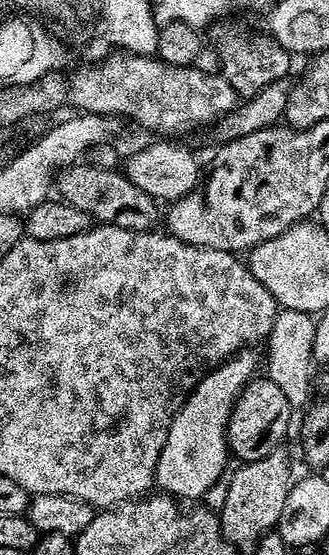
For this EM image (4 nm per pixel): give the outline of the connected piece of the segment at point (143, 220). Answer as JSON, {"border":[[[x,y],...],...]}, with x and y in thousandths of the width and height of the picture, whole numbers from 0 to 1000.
{"border":[[[237,290],[176,306],[167,315],[167,333],[170,326],[167,351],[176,360],[225,373],[231,380],[271,387],[283,398],[298,398],[304,404],[441,420],[474,395],[480,400],[480,360],[435,348],[422,333],[398,333],[392,323],[359,306],[295,303],[271,292]]]}

